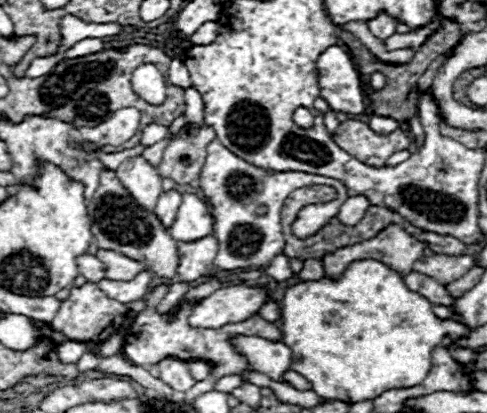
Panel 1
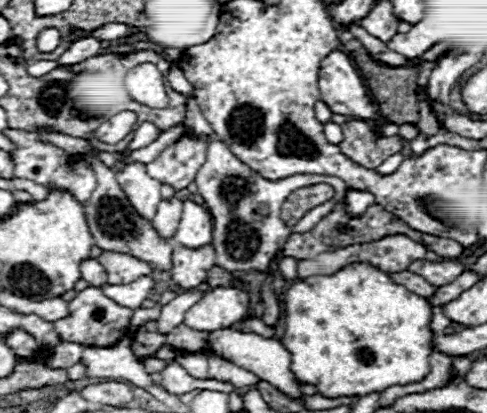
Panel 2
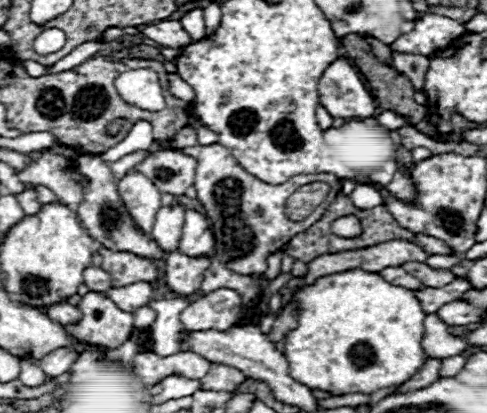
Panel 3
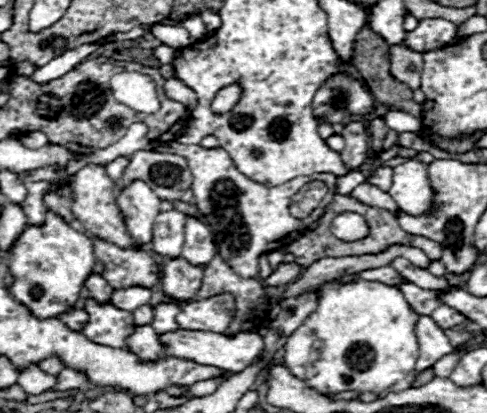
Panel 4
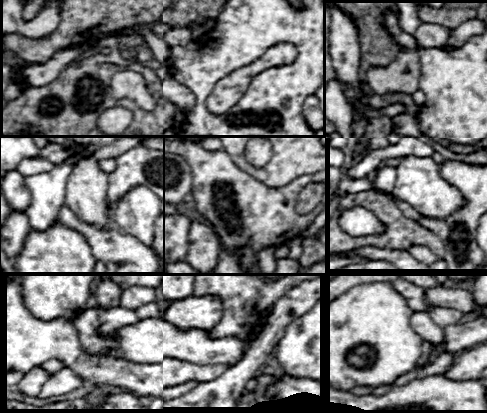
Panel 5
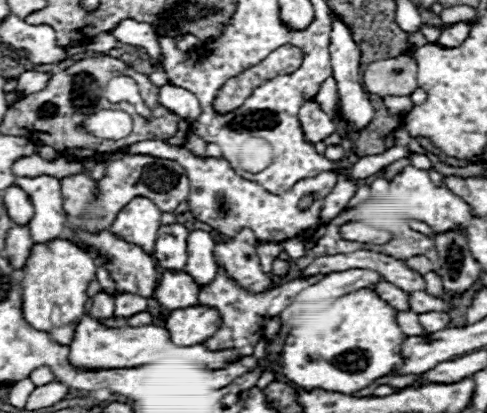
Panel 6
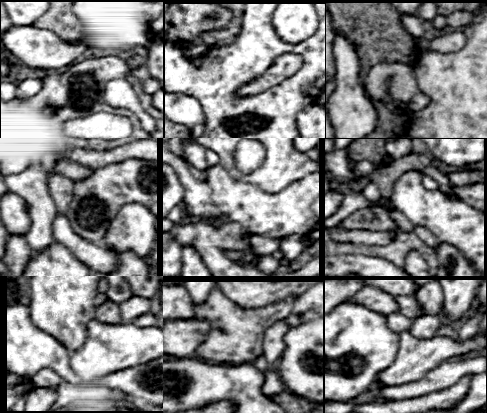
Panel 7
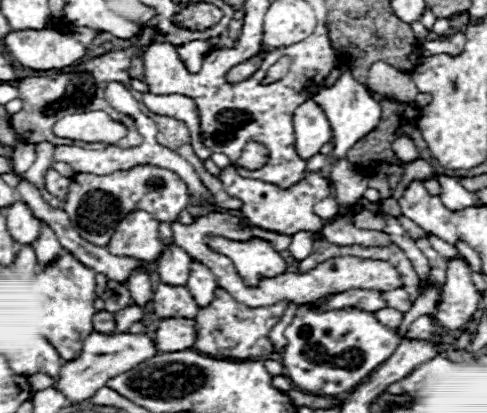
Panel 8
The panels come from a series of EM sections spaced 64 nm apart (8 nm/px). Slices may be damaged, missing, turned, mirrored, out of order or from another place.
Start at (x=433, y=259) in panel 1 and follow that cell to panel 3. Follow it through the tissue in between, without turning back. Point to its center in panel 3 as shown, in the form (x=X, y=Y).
(x=430, y=278)

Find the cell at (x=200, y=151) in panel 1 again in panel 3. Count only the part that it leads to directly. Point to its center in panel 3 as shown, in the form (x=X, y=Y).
(x=174, y=172)

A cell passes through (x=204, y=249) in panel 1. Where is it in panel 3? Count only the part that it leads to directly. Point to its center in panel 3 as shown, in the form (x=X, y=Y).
(x=184, y=274)

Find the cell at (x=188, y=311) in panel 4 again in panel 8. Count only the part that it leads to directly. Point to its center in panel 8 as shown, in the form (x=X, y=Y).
(x=173, y=335)

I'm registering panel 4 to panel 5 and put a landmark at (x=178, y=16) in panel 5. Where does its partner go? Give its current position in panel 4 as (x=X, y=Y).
(x=181, y=19)

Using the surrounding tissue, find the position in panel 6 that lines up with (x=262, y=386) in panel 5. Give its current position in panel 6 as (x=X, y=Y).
(x=267, y=392)

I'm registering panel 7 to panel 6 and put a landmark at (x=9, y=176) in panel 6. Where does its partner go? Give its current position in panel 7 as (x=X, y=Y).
(x=4, y=176)

